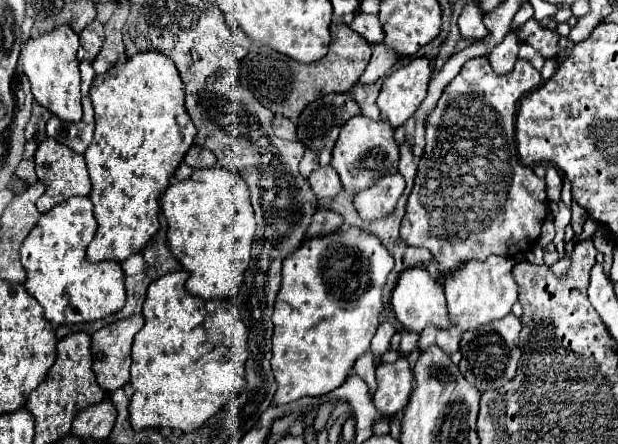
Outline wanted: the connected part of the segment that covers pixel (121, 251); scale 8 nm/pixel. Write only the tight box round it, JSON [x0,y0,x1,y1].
[85,51,197,261]

